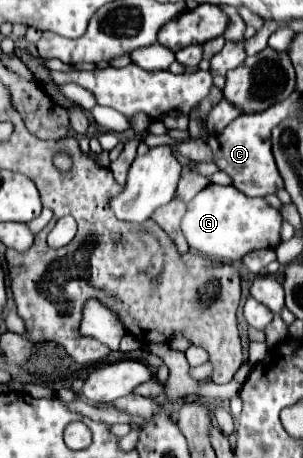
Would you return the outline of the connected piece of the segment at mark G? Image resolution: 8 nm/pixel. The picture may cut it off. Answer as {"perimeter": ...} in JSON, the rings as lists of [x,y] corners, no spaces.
{"perimeter":[[[207,185],[203,187],[187,207],[181,221],[183,233],[193,251],[221,261],[241,261],[255,249],[277,249],[281,245],[281,215],[263,197],[241,195],[233,185]]]}

